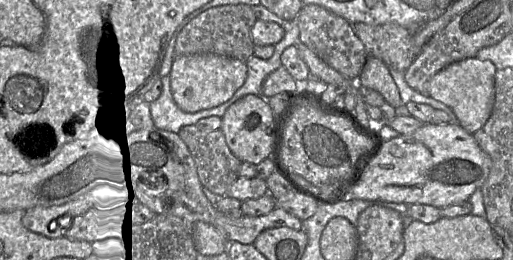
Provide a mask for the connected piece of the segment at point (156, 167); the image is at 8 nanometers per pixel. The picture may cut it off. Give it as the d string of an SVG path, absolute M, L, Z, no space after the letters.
M156 128L138 129L121 140L122 176L137 198L155 214L173 215L191 224L205 222L215 227L229 242L253 244L258 235L269 228L288 227L301 230L302 221L275 207L259 217L230 218L218 211L203 193L196 165L178 133Z

